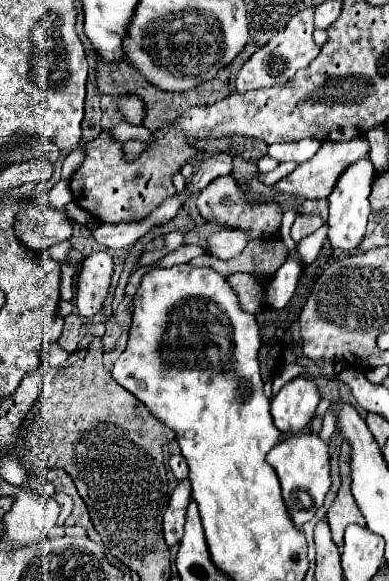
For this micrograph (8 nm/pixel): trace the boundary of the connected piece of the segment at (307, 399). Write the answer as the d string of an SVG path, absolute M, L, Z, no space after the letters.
M293 379L271 401L271 417L281 433L299 433L313 417L321 397L313 381Z

